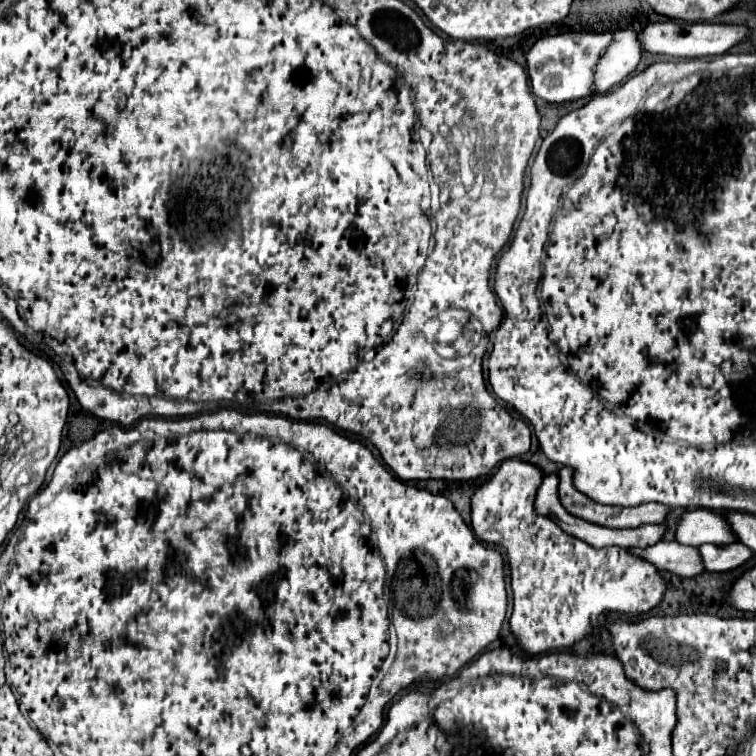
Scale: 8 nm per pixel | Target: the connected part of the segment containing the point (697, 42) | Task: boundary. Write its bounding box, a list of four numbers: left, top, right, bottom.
[638,21,748,59]

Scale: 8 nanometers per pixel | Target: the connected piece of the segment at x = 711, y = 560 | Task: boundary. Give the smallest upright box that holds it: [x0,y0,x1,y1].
[698,543,752,571]

